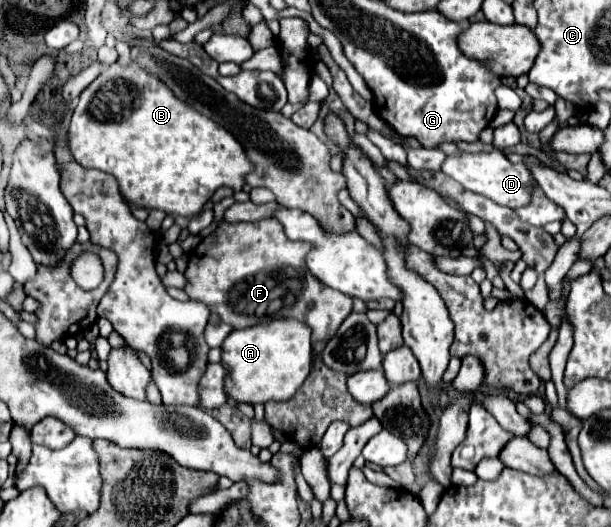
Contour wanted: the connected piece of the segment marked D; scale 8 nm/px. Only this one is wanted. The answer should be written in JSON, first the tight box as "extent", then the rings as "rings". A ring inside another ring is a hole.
{"extent":[441,151,535,207],"rings":[[[491,151],[491,153],[459,153],[459,155],[449,155],[447,161],[441,167],[443,173],[459,181],[465,189],[479,193],[487,199],[493,199],[495,203],[503,207],[523,207],[531,201],[531,195],[535,191],[535,179],[531,173],[531,167],[527,163],[511,163],[503,153]]]}

